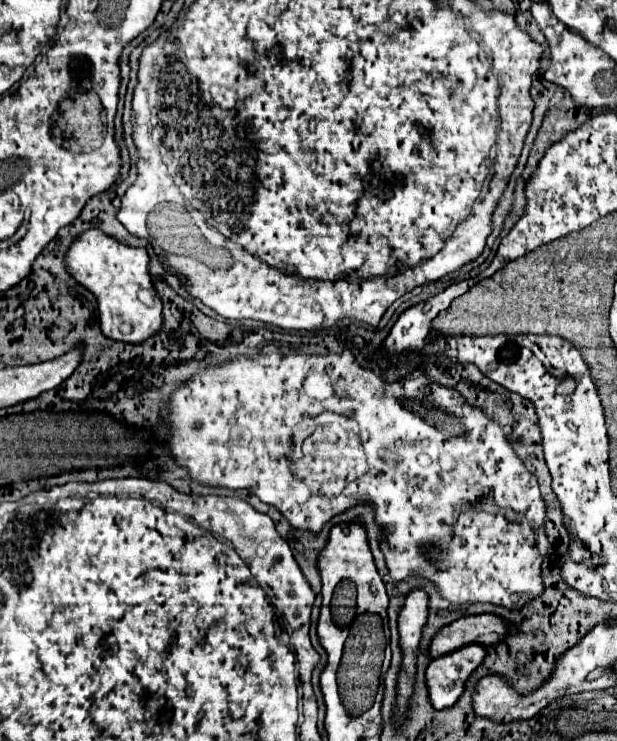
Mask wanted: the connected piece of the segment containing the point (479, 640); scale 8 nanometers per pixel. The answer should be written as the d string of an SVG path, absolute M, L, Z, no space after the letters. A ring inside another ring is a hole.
M480 614L480 616L464 616L442 630L436 632L428 646L430 658L440 658L444 654L450 654L454 650L460 650L470 644L480 646L492 646L506 638L510 626L496 616Z

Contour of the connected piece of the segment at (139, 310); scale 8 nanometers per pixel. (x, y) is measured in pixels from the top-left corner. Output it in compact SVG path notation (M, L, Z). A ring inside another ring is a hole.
M92 228L74 238L64 262L70 276L96 296L100 310L100 328L106 338L136 344L144 342L144 338L150 338L152 334L156 334L156 330L160 330L162 302L148 274L150 258L146 254L146 248L132 248L108 236L106 232ZM122 322L132 324L130 334L120 332Z

